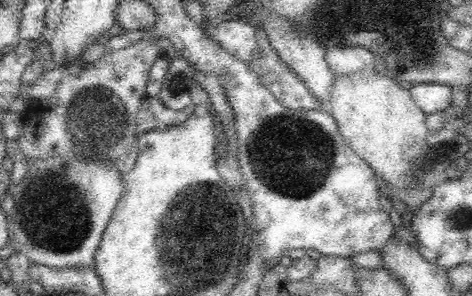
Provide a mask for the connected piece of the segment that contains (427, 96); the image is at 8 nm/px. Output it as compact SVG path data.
M422 83L408 86L413 101L423 113L434 114L450 107L451 87L438 83Z

